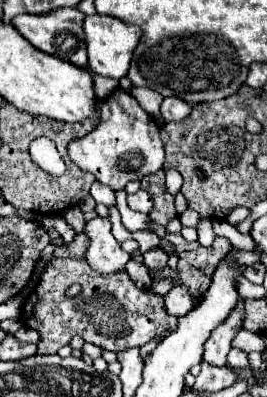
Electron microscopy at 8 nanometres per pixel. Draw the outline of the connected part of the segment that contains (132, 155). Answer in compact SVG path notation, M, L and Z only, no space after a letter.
M119 87L105 99L105 103L109 105L103 105L103 117L97 129L69 143L69 157L77 167L93 173L97 181L109 185L113 191L121 191L129 181L159 171L163 167L165 151L159 139L157 121L145 109L141 109L131 93Z

